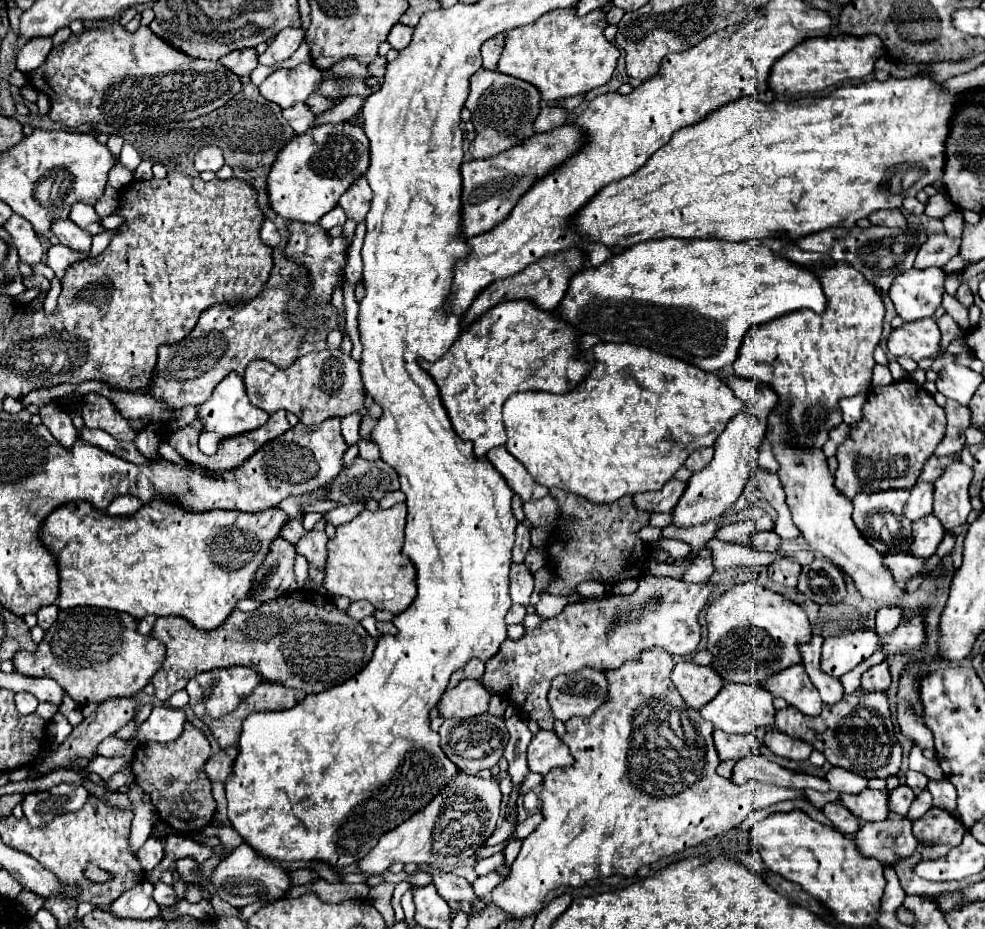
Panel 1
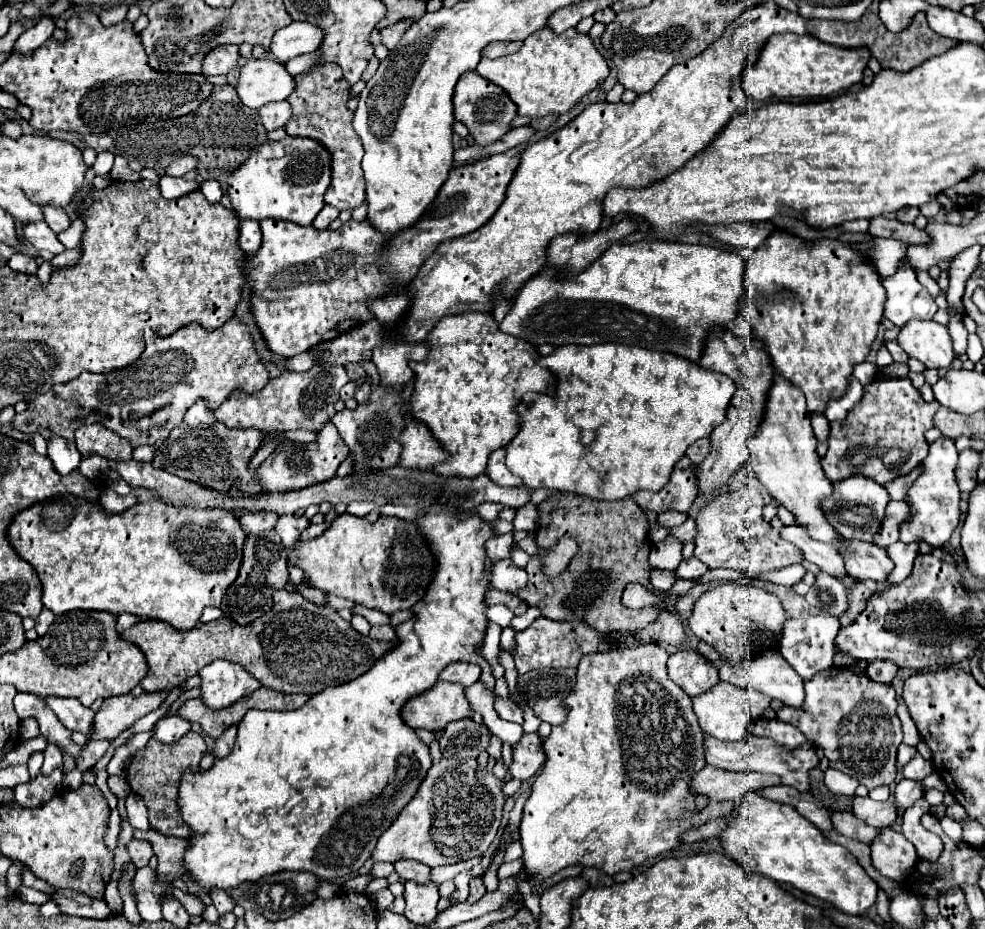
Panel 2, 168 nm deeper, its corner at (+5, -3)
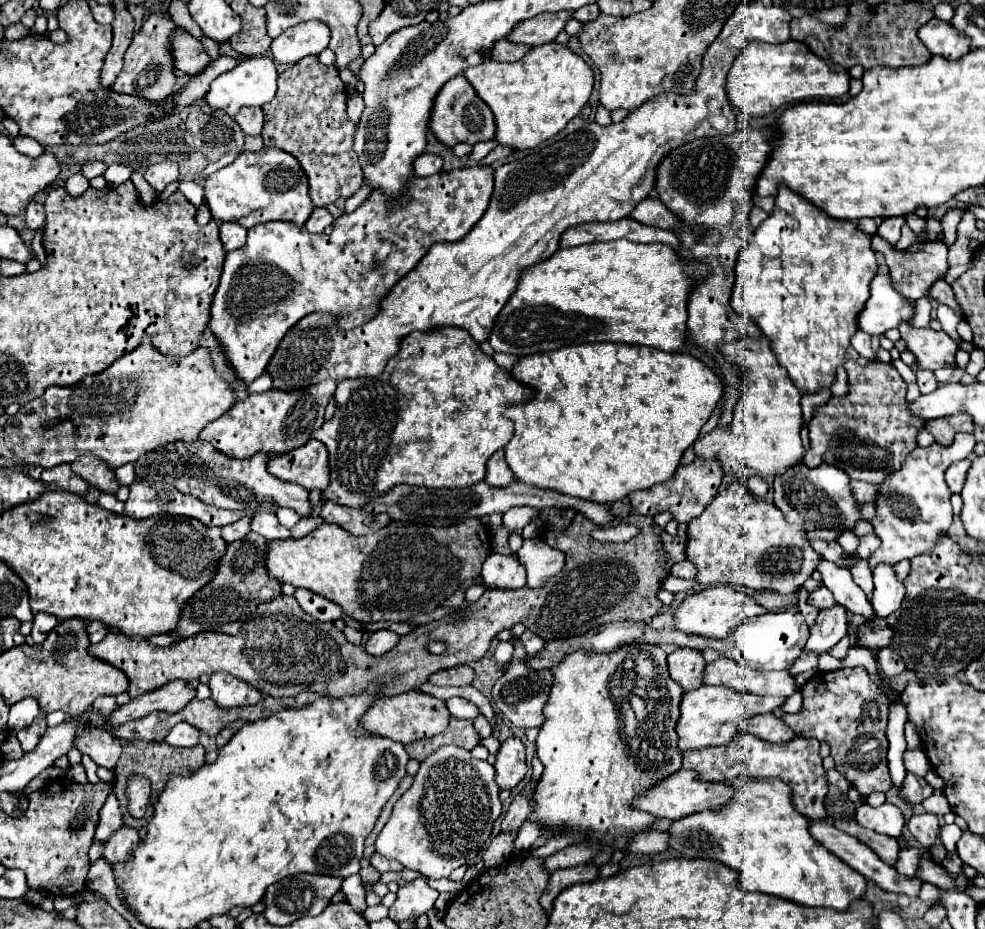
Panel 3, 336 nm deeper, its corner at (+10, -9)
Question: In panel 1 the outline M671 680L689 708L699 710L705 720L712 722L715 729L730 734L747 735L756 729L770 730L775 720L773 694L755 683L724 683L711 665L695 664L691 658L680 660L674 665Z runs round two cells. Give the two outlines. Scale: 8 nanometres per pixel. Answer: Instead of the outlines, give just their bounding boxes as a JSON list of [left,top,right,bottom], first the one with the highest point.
[[671,658,724,710],[700,682,775,735]]

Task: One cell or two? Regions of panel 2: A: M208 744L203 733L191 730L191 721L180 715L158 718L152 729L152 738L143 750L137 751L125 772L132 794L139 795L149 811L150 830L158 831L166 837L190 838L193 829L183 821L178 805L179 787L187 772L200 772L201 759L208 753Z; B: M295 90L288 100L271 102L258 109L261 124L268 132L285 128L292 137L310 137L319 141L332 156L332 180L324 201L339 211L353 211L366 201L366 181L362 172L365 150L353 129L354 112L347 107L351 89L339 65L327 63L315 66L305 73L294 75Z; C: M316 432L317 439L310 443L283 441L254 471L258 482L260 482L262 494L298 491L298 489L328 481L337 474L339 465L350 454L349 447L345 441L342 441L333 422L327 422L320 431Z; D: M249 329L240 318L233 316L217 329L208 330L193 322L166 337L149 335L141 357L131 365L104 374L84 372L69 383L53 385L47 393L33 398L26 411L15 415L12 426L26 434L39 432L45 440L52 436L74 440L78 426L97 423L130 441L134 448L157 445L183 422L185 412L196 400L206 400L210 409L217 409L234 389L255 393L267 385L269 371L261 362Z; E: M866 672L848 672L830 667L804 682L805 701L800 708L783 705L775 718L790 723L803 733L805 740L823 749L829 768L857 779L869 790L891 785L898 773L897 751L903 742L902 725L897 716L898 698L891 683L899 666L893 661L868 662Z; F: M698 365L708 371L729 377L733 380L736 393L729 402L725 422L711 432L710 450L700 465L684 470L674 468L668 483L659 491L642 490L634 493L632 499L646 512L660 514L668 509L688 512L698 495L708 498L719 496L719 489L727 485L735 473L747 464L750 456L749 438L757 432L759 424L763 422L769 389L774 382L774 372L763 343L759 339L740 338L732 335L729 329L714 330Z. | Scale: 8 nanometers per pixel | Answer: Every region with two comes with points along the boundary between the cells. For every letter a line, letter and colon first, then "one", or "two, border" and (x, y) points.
A: two, border (190, 730), (171, 743), (164, 743), (152, 738)
B: two, border (288, 100), (291, 107), (291, 115), (283, 127)
C: one
D: one
E: two, border (866, 672), (874, 681), (890, 685)
F: two, border (694, 466), (693, 473), (698, 494)

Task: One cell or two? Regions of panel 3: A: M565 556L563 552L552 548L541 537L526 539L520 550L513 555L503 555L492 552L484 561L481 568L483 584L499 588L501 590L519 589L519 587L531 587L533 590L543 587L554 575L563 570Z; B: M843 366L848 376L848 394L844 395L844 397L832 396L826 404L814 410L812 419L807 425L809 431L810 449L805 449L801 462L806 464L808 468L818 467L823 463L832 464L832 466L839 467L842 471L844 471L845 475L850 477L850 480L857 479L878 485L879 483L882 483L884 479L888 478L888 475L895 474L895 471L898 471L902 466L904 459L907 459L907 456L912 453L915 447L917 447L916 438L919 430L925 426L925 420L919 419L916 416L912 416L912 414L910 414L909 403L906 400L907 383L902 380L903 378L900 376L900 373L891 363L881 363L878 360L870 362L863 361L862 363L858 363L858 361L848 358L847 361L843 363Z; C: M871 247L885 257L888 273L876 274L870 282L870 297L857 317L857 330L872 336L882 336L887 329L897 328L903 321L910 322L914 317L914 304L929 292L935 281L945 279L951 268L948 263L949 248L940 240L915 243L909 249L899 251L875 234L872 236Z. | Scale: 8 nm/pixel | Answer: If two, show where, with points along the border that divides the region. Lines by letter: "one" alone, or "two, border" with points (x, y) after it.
A: two, border (516, 554), (525, 571), (526, 585)
B: one
C: two, border (887, 273), (894, 287), (913, 305)

